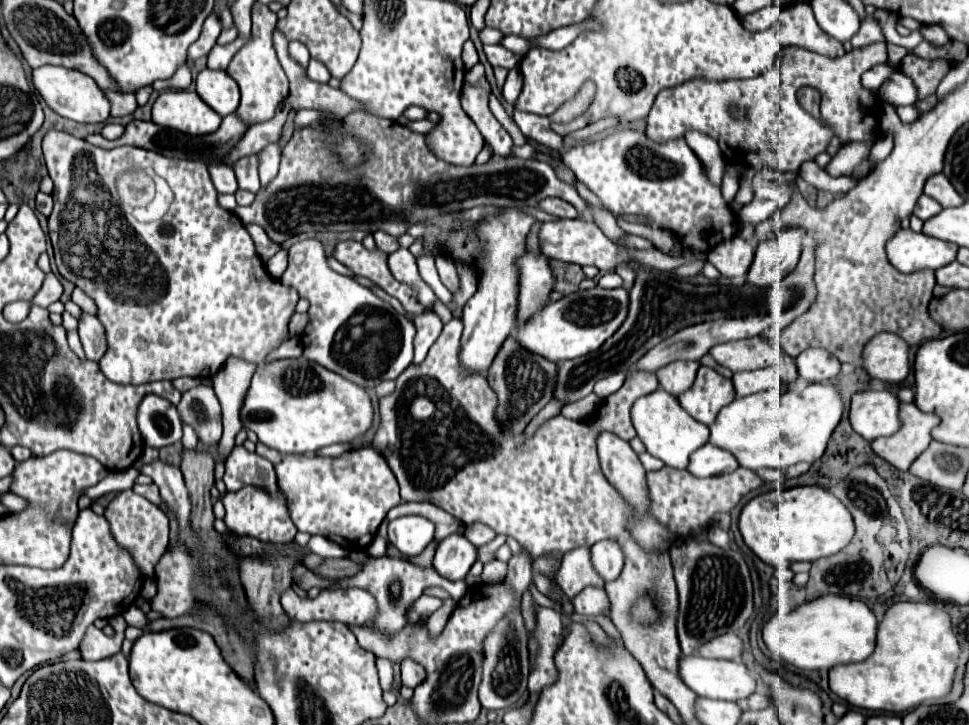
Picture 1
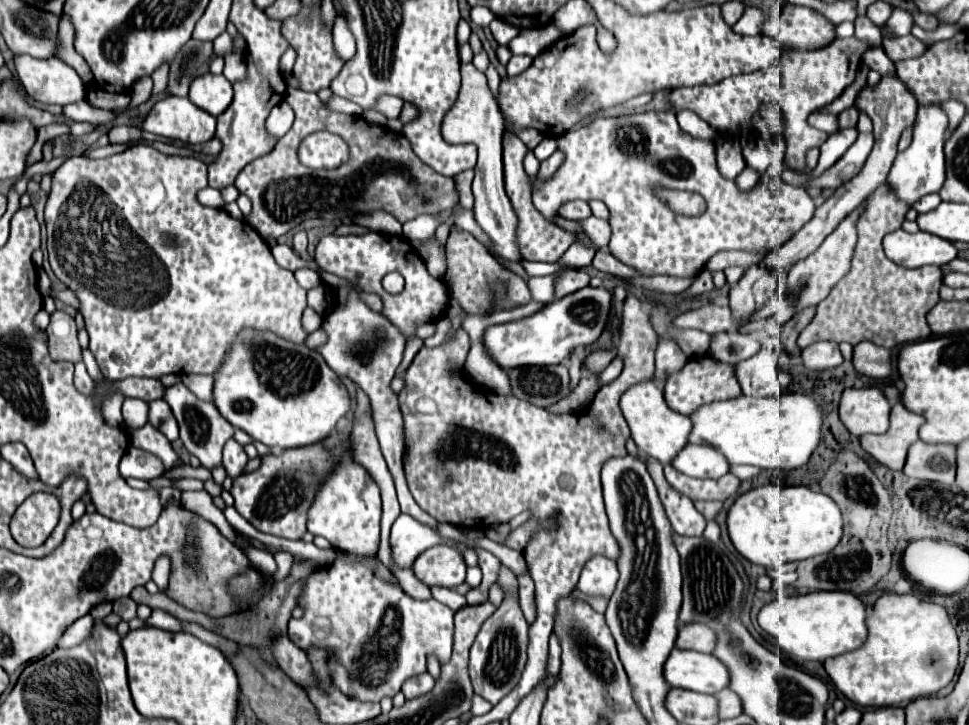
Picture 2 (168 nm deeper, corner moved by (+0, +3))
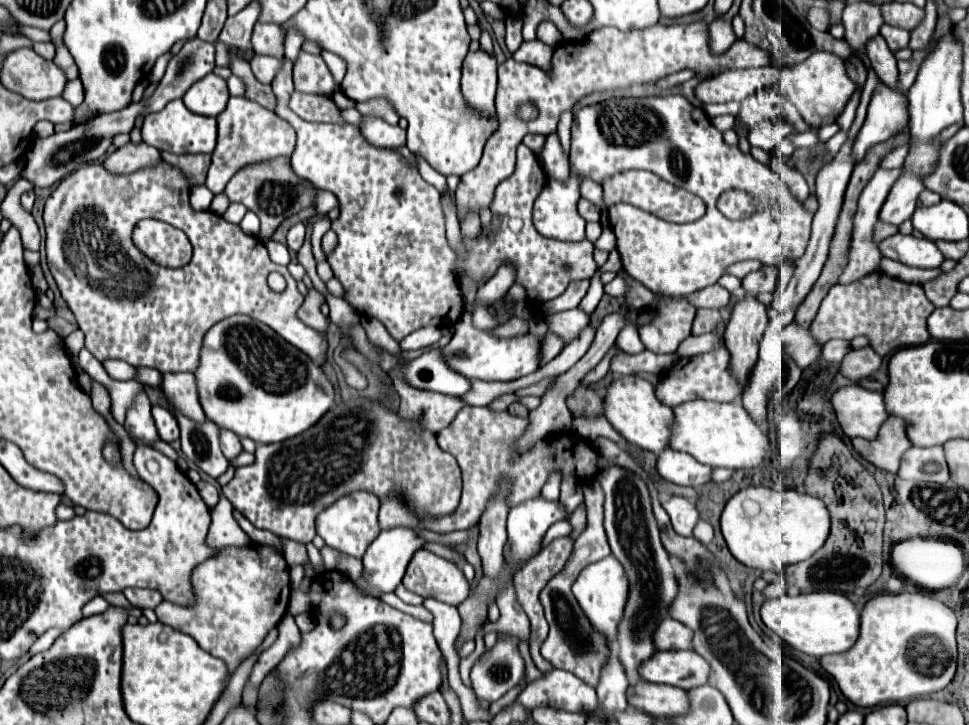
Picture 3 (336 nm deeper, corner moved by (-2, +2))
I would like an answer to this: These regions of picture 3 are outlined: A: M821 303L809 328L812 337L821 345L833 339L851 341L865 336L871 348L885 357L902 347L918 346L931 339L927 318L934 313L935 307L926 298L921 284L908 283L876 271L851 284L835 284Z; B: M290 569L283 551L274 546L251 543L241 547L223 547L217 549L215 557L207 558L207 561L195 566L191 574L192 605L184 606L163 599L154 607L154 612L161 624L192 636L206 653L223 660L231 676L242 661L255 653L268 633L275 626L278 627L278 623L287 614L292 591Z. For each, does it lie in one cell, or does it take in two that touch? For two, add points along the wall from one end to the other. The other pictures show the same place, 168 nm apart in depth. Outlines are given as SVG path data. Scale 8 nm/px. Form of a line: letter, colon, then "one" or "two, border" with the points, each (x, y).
A: one
B: one

